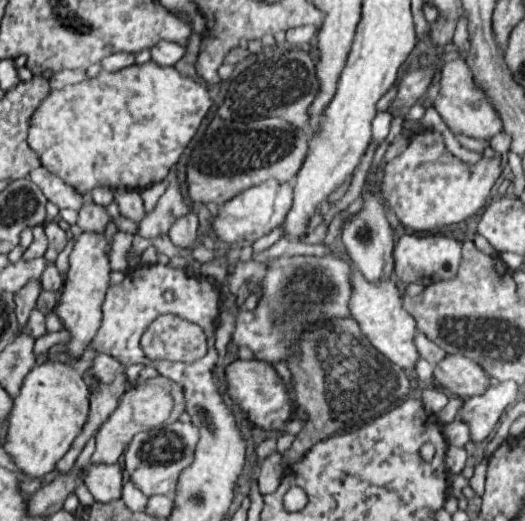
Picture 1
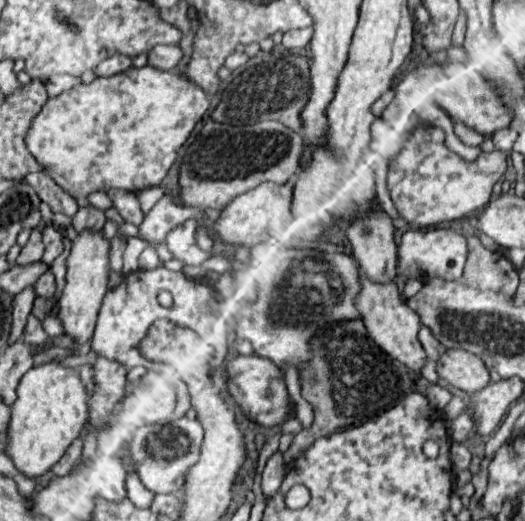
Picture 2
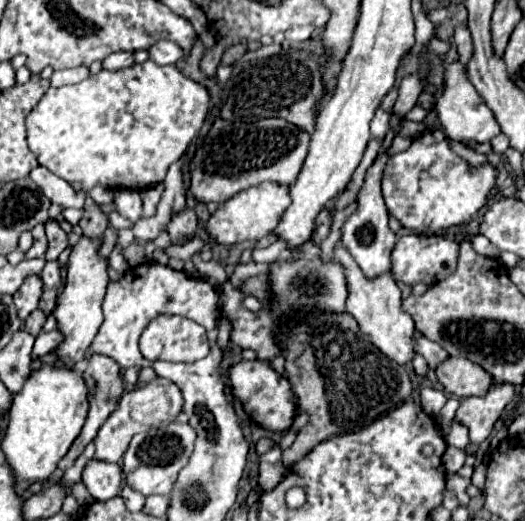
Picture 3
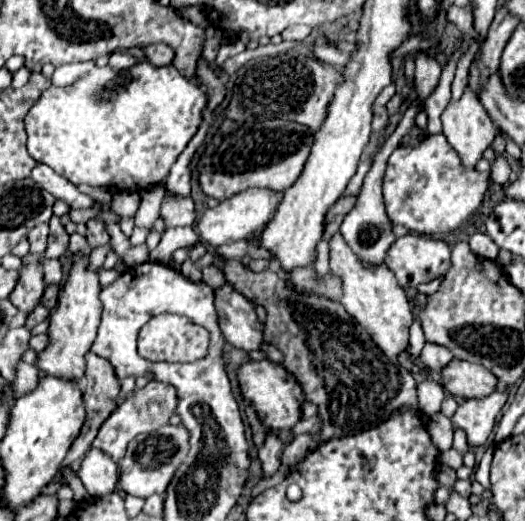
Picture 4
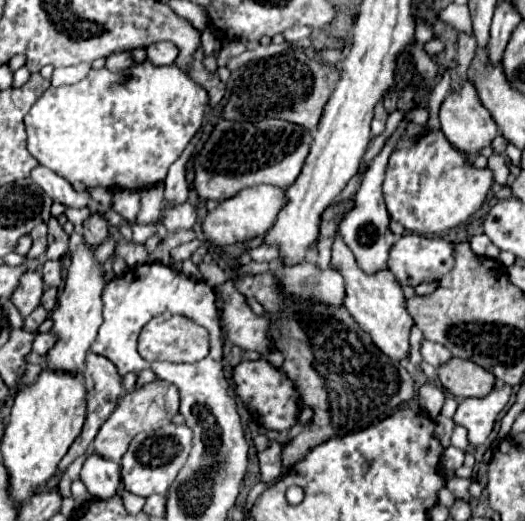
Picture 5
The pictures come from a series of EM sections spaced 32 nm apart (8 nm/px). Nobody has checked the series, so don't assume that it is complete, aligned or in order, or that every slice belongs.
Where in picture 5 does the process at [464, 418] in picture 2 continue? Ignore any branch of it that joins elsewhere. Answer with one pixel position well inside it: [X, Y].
[459, 438]

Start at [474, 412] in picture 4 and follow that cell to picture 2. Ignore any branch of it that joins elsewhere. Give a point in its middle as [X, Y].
[489, 407]

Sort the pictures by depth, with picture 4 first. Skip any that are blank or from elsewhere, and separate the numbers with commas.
4, 5, 3, 1, 2

